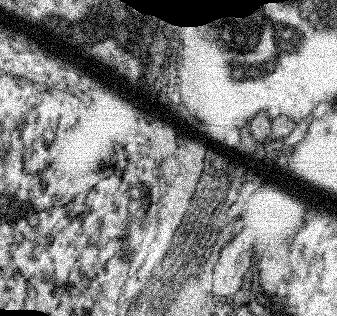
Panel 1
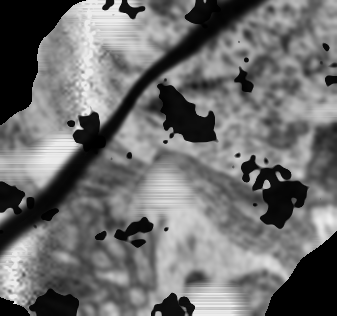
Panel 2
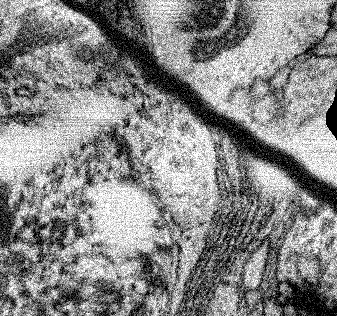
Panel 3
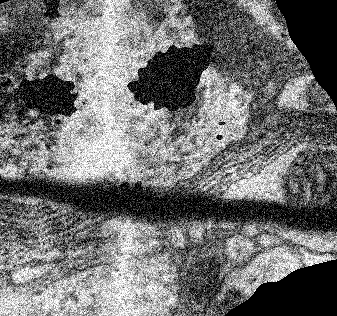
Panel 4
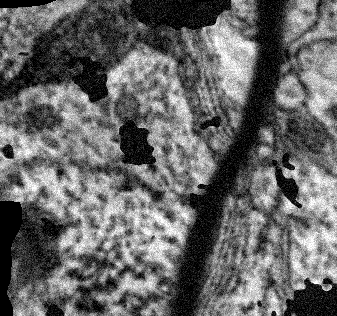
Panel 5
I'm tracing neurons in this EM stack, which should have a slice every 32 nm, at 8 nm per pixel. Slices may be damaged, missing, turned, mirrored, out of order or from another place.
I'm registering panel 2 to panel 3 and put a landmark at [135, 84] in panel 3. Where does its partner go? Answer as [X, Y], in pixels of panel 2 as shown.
[239, 134]

